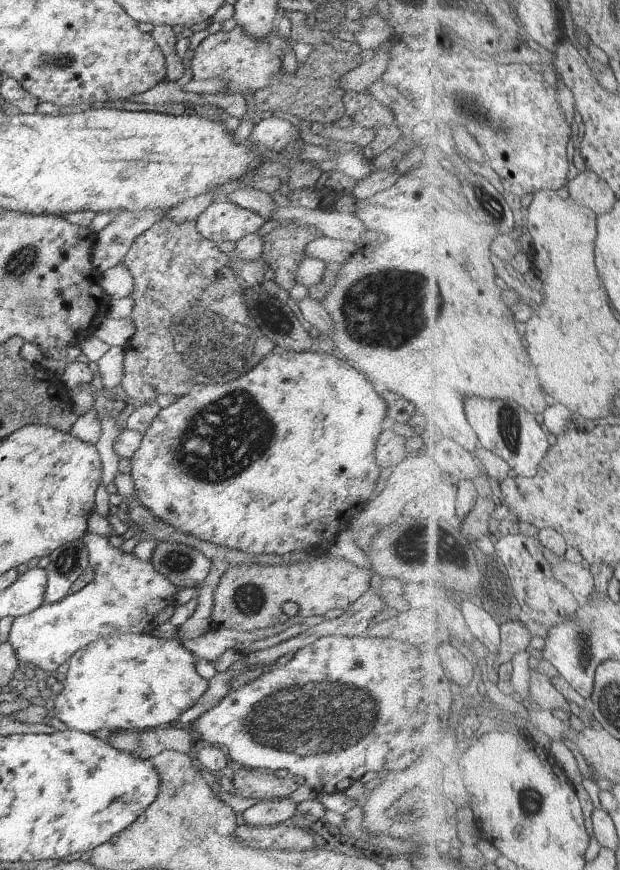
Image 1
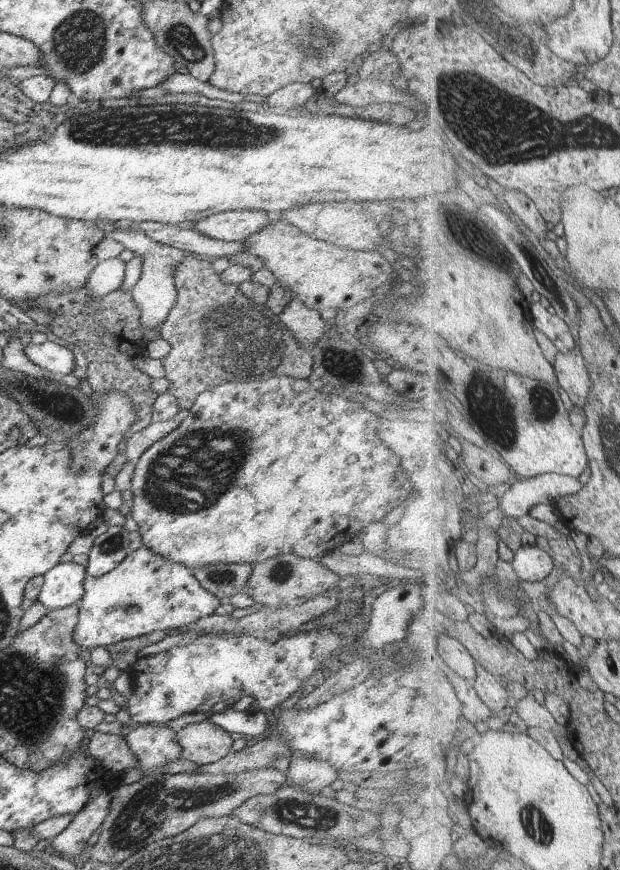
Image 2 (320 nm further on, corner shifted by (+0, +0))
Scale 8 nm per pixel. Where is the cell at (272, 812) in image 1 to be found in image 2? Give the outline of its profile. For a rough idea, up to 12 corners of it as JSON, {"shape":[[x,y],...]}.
{"shape":[[295,753],[287,783],[321,792],[337,778],[335,767]]}

